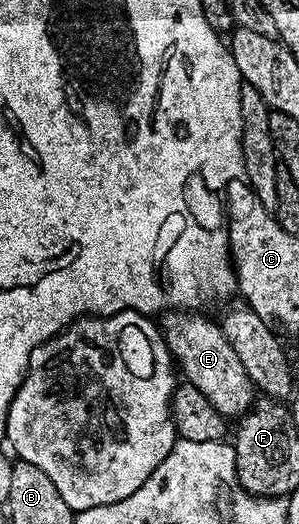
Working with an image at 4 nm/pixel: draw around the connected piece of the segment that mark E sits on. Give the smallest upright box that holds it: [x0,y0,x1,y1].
[161,309,257,417]

